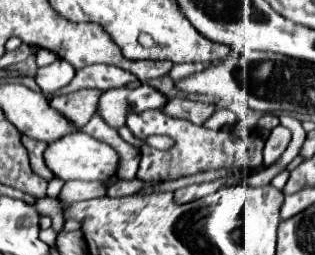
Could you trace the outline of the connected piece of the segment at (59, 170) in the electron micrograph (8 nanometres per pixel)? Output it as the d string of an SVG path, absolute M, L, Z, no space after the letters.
M84 131L68 133L68 137L52 141L44 151L44 161L48 163L48 169L64 181L110 181L118 171L118 153Z

